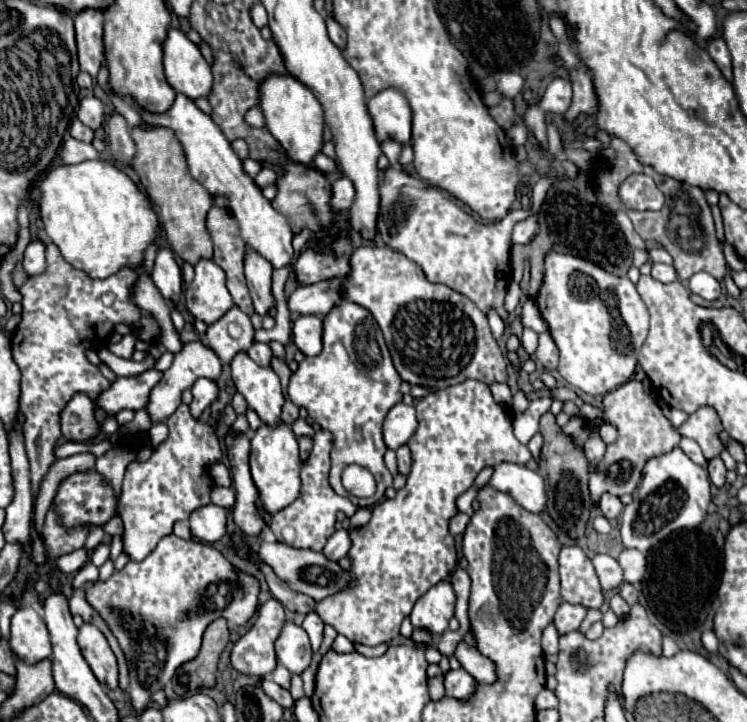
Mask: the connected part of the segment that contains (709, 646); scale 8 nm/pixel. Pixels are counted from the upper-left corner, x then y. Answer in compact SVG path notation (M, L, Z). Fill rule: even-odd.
M712 630L704 631L701 636L701 641L704 648L712 654L718 653L719 641Z

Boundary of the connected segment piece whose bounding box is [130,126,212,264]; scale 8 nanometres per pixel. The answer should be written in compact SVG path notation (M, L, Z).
M134 126L130 132L136 142L132 168L136 170L148 198L160 206L168 246L190 264L196 264L200 258L212 258L212 240L204 226L206 212L212 206L212 194L190 176L178 138L168 128Z

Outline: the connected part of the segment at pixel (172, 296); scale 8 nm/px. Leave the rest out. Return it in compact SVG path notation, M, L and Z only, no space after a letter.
M160 248L156 256L156 264L152 270L152 280L160 290L162 298L170 304L178 304L182 296L182 272L174 260L174 252L168 248Z

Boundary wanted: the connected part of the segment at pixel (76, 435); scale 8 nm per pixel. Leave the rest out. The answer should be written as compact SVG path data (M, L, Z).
M76 394L60 414L62 436L66 440L86 440L100 434L100 424L94 418L94 404L84 394Z

